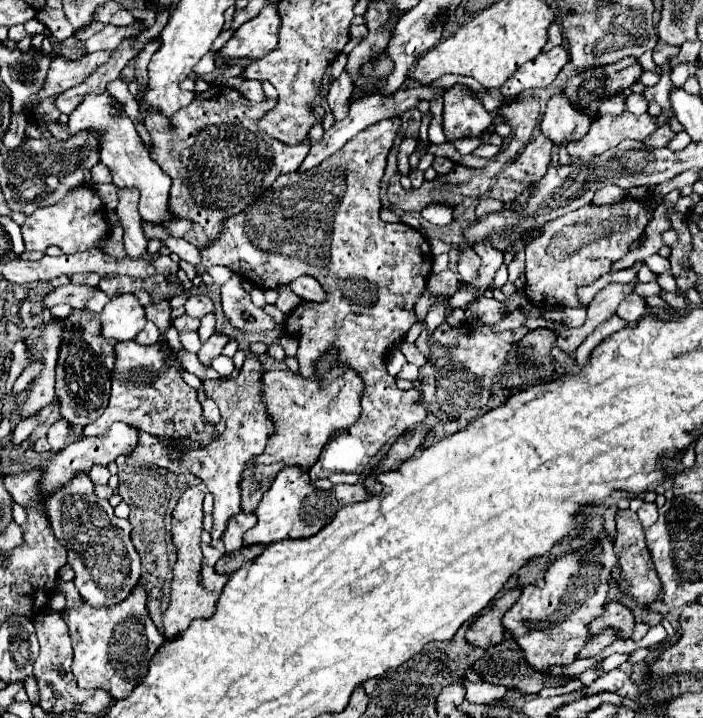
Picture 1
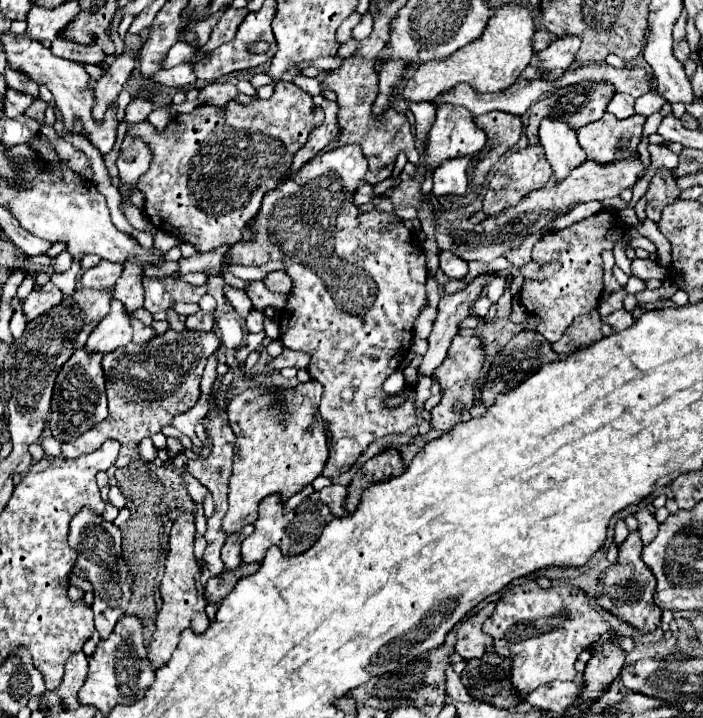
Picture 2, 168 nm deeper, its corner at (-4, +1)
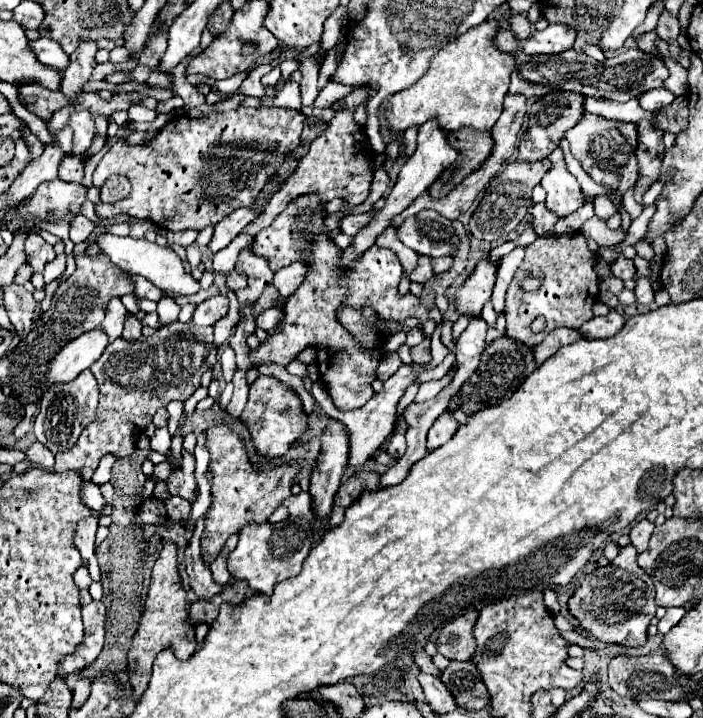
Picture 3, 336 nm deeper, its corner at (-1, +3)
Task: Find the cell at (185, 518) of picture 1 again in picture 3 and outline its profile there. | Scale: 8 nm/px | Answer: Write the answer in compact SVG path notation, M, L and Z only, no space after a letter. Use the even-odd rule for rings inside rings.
M167 542L159 552L159 558L151 572L151 586L145 600L145 610L139 620L139 628L131 640L129 654L127 654L127 670L129 670L129 684L133 688L133 698L139 698L147 688L151 678L151 666L159 652L171 648L179 660L189 660L189 656L197 650L195 642L195 628L187 624L187 602L185 590L181 588L181 578L177 572L177 548L173 542Z

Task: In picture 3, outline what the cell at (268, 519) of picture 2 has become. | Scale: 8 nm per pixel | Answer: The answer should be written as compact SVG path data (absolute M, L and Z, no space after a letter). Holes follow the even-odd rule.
M293 522L279 524L249 524L239 532L237 548L227 558L227 570L235 580L247 582L251 592L255 594L273 594L273 586L281 580L293 578L301 572L301 566L313 548L313 532L311 528L295 526Z

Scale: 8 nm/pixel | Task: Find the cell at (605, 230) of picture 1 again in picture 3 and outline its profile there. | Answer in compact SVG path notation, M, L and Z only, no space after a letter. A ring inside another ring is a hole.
M569 232L561 236L545 236L537 238L533 244L525 248L525 258L521 268L517 268L505 296L505 320L507 320L507 336L523 342L525 346L539 344L551 330L555 328L581 328L585 322L593 318L593 304L599 294L599 278L593 268L595 256L587 248L587 240L581 232ZM527 268L533 274L543 274L545 284L535 292L523 292L519 288L519 280L527 274ZM535 318L545 318L545 330L533 332L529 326Z

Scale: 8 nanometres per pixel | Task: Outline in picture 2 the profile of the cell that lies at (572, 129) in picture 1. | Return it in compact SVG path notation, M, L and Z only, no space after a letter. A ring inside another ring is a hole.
M544 118L538 134L544 154L558 180L562 180L572 168L576 168L576 164L582 164L586 160L586 152L576 140L576 128L572 128L570 124Z

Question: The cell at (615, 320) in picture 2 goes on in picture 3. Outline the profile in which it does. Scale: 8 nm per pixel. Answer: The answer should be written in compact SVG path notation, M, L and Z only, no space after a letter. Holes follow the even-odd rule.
M611 310L607 316L597 316L593 320L589 320L585 326L581 326L581 334L583 338L591 338L591 340L601 340L601 338L609 338L613 334L617 334L623 328L625 320L621 314L617 314L615 310Z

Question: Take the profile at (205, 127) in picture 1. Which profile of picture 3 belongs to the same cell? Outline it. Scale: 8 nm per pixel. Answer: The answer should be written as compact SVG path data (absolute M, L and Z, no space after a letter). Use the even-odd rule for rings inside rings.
M239 106L239 108L235 108L235 110L229 110L229 112L223 112L223 114L211 114L211 116L207 116L207 118L199 118L199 120L191 120L191 118L187 118L187 116L171 118L171 120L165 124L165 128L163 128L147 146L127 146L125 140L121 138L121 140L115 142L115 146L113 146L113 148L101 158L101 162L97 164L97 168L95 168L95 172L93 172L93 186L101 188L103 182L105 182L111 174L123 174L123 176L127 176L129 182L131 182L131 192L129 192L127 198L119 200L119 202L115 202L115 204L109 204L109 206L97 204L97 206L95 206L95 214L97 214L97 218L113 218L113 216L117 216L117 214L127 214L127 216L133 216L133 218L139 218L139 220L151 220L151 222L155 222L157 226L167 228L167 230L189 230L189 228L191 228L191 230L201 230L201 228L205 228L207 224L217 224L217 222L221 222L227 214L231 214L233 210L237 210L237 206L249 206L249 202L253 202L253 198L257 198L257 190L261 190L261 186L265 186L265 178L269 178L269 174L273 174L273 170L277 170L277 166L281 164L281 158L285 156L285 154L275 156L275 150L255 150L255 148L249 148L247 142L245 142L245 146L241 146L241 144L235 144L235 142L229 142L229 140L255 140L253 144L257 144L259 140L261 140L261 142L263 142L263 140L291 140L291 152L293 152L293 150L297 148L299 138L301 138L303 124L305 124L305 116L303 116L301 112L297 112L297 110L285 110L285 108L243 108L243 106Z

